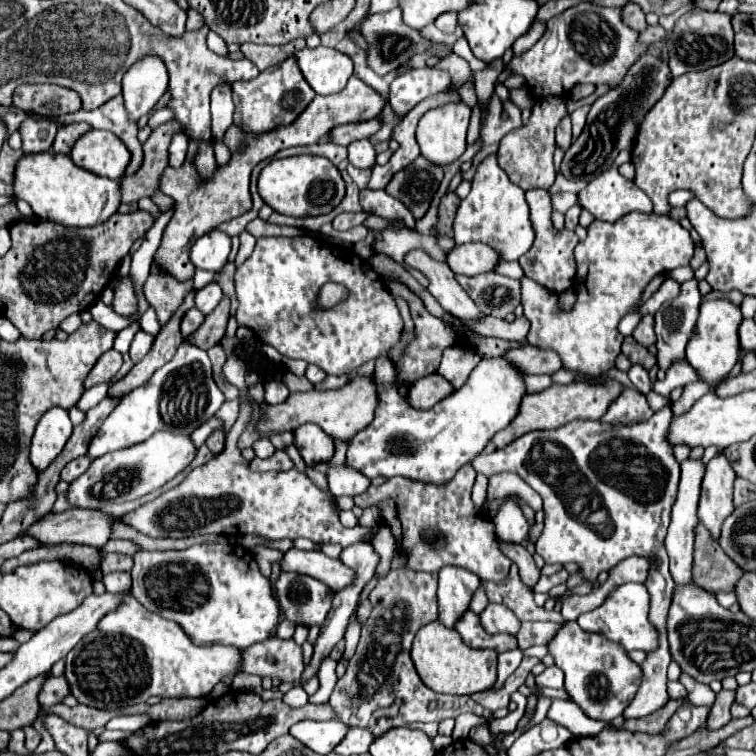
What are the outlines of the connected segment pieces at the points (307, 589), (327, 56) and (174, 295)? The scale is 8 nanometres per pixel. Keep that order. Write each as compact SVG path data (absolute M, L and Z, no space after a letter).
M280 573L276 581L280 607L288 621L294 625L322 625L330 607L334 591L320 583L318 579L308 579L306 575Z
M324 45L316 49L306 47L302 51L296 51L294 59L304 79L318 95L330 95L342 91L348 79L352 77L352 59Z
M150 271L150 277L144 285L144 295L150 307L156 311L160 325L168 323L188 289L192 291L192 283L176 283L176 279L168 279L168 275L156 275L156 271Z

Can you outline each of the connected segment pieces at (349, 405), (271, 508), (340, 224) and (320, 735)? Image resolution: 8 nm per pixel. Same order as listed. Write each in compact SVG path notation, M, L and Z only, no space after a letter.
M354 375L352 381L348 381L340 389L326 389L326 391L308 391L308 393L292 393L284 403L280 405L266 405L262 407L262 419L258 423L258 431L262 435L270 435L274 431L292 431L292 427L300 427L304 423L314 423L322 427L326 435L332 439L340 439L344 443L350 443L356 431L362 431L370 425L374 419L374 411L378 405L378 389L376 379L370 375Z
M242 401L240 417L226 435L226 449L220 457L210 459L206 465L192 469L186 479L162 493L158 499L126 513L122 521L134 527L138 533L148 537L192 537L208 533L224 535L258 535L268 541L276 539L298 539L306 537L320 543L338 543L342 547L362 541L370 533L368 527L358 525L356 529L346 529L334 509L334 497L328 491L318 489L304 473L290 471L250 471L250 463L242 457L238 449L238 437L246 429L250 419L250 405Z
M340 213L340 215L334 217L332 225L334 225L334 229L338 229L338 231L348 231L348 229L352 229L352 227L358 227L366 217L371 215L371 213Z
M300 721L292 725L290 733L320 755L328 755L348 733L348 727L338 721Z

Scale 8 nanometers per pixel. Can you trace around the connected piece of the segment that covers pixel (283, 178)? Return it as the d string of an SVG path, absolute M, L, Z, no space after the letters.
M314 155L286 157L270 161L258 177L258 193L266 205L282 215L308 217L330 213L344 199L344 179L340 171L326 159Z

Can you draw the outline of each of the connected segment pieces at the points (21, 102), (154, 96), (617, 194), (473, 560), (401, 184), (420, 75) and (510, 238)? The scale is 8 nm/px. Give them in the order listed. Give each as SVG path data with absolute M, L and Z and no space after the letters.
M20 85L14 91L14 107L28 113L58 117L80 111L80 95L60 85Z
M150 57L134 63L122 81L124 107L128 111L130 121L138 121L148 115L158 99L168 89L168 73L162 59Z
M631 149L622 150L608 171L604 171L604 175L596 177L594 181L588 183L588 187L584 187L578 193L578 205L586 211L590 211L594 215L594 219L600 221L618 221L622 215L626 215L628 211L640 211L640 213L652 213L652 201L648 199L648 195L644 195L644 191L640 191L634 181L624 179L618 172L618 166L631 160Z
M468 465L456 473L452 483L444 487L424 487L424 483L408 483L408 479L392 477L380 487L368 487L368 491L354 497L354 503L362 509L378 507L380 521L392 531L396 541L396 557L406 557L406 569L438 573L446 565L464 567L476 573L482 581L502 581L508 575L512 561L500 551L494 539L494 523L480 515L471 499L476 471Z
M424 157L412 161L406 169L398 171L386 187L386 193L402 201L416 219L422 219L428 211L434 193L444 177L440 165L430 163Z
M422 67L422 69L408 71L394 79L394 83L390 87L388 103L396 113L406 115L426 97L448 91L452 87L454 87L454 81L452 81L450 73L446 73L438 67Z
M490 155L482 161L472 179L470 195L462 199L458 207L454 219L454 241L456 245L464 245L470 241L486 243L498 253L500 261L520 259L534 243L534 231L528 219L528 203L524 191L516 187L500 169L496 155Z

